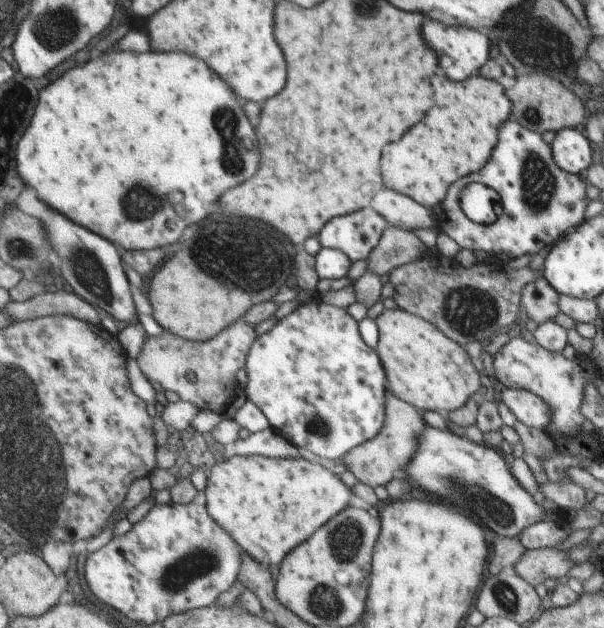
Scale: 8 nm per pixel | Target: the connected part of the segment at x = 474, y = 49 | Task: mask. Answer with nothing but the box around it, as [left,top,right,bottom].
[423,20,491,82]

